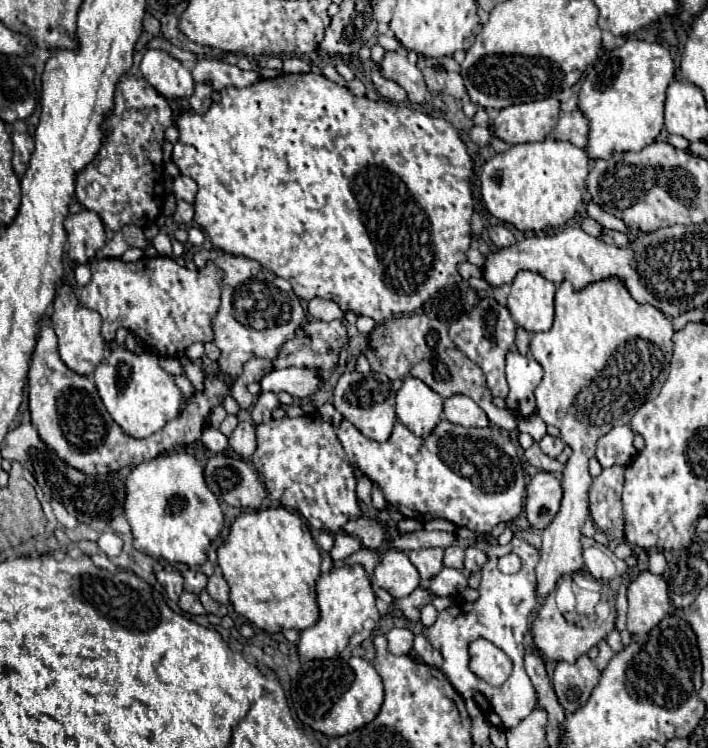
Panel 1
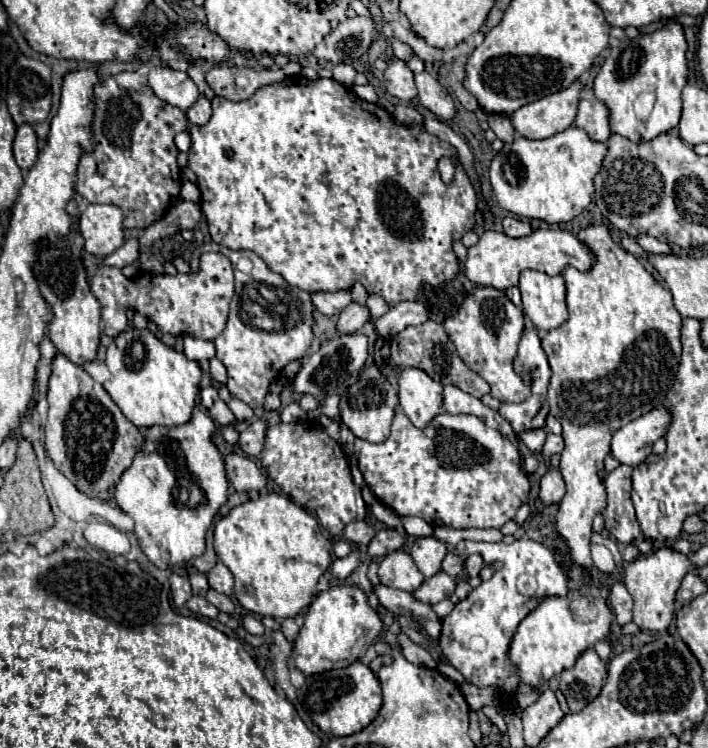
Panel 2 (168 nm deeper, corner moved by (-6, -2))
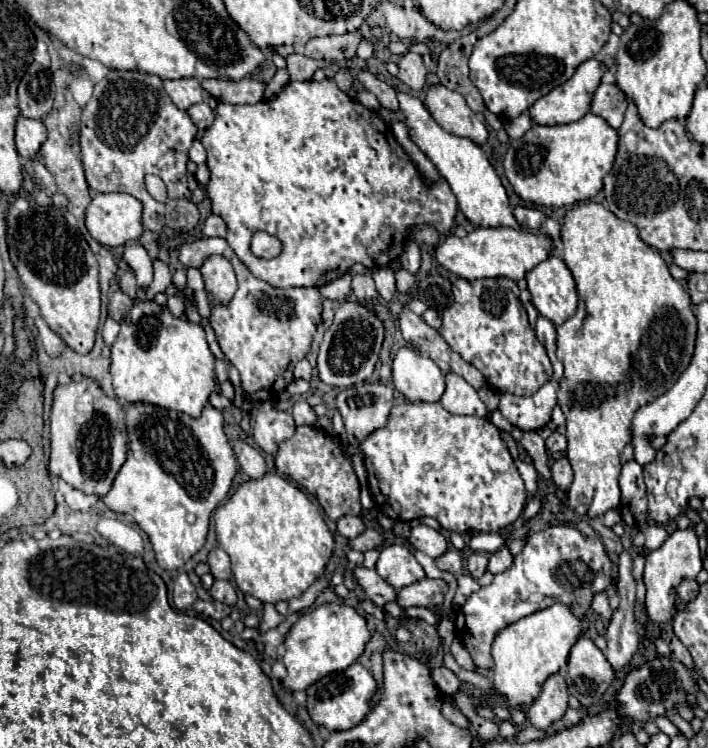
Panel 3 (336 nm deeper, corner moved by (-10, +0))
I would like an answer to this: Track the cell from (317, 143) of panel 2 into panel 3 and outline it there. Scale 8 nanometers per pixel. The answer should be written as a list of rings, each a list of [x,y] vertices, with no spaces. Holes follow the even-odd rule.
[[[292,81],[288,83],[274,99],[268,101],[260,101],[254,105],[228,105],[228,103],[218,103],[216,107],[216,119],[212,123],[212,127],[208,127],[202,135],[202,145],[206,149],[206,165],[210,169],[210,183],[206,185],[206,193],[212,201],[212,213],[220,215],[228,227],[226,233],[226,243],[234,249],[234,253],[238,255],[238,259],[258,277],[264,279],[266,283],[280,287],[280,289],[288,289],[288,287],[322,287],[338,277],[342,277],[354,263],[362,263],[366,269],[382,269],[386,267],[394,257],[398,257],[402,253],[402,241],[406,237],[410,237],[414,227],[420,225],[428,225],[434,227],[442,237],[446,237],[454,227],[456,227],[456,213],[458,213],[458,199],[452,193],[452,189],[448,187],[448,183],[440,177],[438,181],[426,181],[422,177],[422,173],[418,171],[418,167],[412,163],[412,159],[406,155],[406,151],[396,143],[388,123],[372,109],[364,107],[360,101],[352,99],[350,95],[346,95],[334,81]],[[264,231],[268,235],[274,235],[280,243],[282,243],[282,253],[274,259],[258,259],[252,251],[250,251],[250,241],[252,235]]]

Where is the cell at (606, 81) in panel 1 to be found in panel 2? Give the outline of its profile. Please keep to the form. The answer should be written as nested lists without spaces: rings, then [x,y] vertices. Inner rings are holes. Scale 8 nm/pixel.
[[[668,19],[664,27],[654,33],[624,39],[618,47],[612,47],[610,57],[594,81],[594,95],[610,109],[612,133],[640,143],[678,127],[682,113],[680,93],[688,81],[686,49],[684,29],[676,19]]]

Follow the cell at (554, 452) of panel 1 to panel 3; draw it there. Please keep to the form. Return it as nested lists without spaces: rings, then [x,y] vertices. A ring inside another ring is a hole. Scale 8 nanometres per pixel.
[[[554,431],[548,439],[546,439],[546,449],[550,453],[558,453],[558,451],[566,451],[566,437],[560,435],[558,431]]]

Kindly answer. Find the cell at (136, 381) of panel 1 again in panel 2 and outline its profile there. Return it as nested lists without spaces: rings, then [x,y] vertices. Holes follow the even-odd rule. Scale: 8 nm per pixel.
[[[128,327],[122,331],[106,351],[106,365],[110,379],[104,389],[136,427],[182,425],[192,417],[202,381],[200,363],[162,343],[150,329]]]

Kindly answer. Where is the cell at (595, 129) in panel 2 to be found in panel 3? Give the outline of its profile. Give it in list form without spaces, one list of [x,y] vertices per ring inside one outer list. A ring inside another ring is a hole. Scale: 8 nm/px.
[[[602,83],[592,97],[590,113],[600,115],[612,129],[620,129],[626,107],[628,107],[628,101],[622,95],[622,91],[614,83],[610,85]]]

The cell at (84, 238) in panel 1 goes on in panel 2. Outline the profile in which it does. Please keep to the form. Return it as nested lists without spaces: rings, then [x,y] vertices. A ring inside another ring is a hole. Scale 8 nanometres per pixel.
[[[88,205],[80,215],[84,249],[92,255],[110,255],[124,243],[124,215],[118,205]]]

